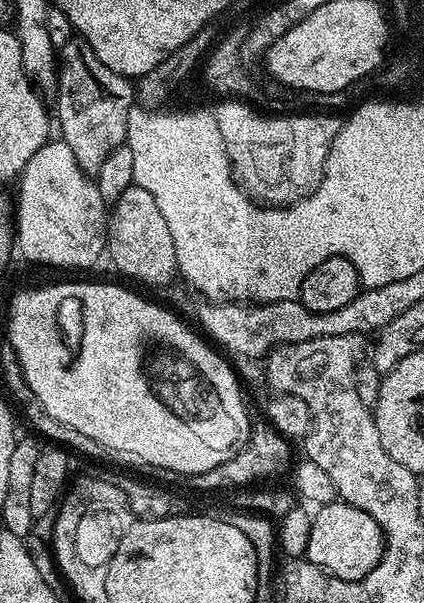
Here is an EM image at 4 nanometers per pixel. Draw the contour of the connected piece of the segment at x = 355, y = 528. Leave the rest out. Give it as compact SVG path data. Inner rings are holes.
M341 500L329 502L313 511L305 561L336 576L342 583L361 583L362 578L380 564L384 551L386 536L368 512Z

